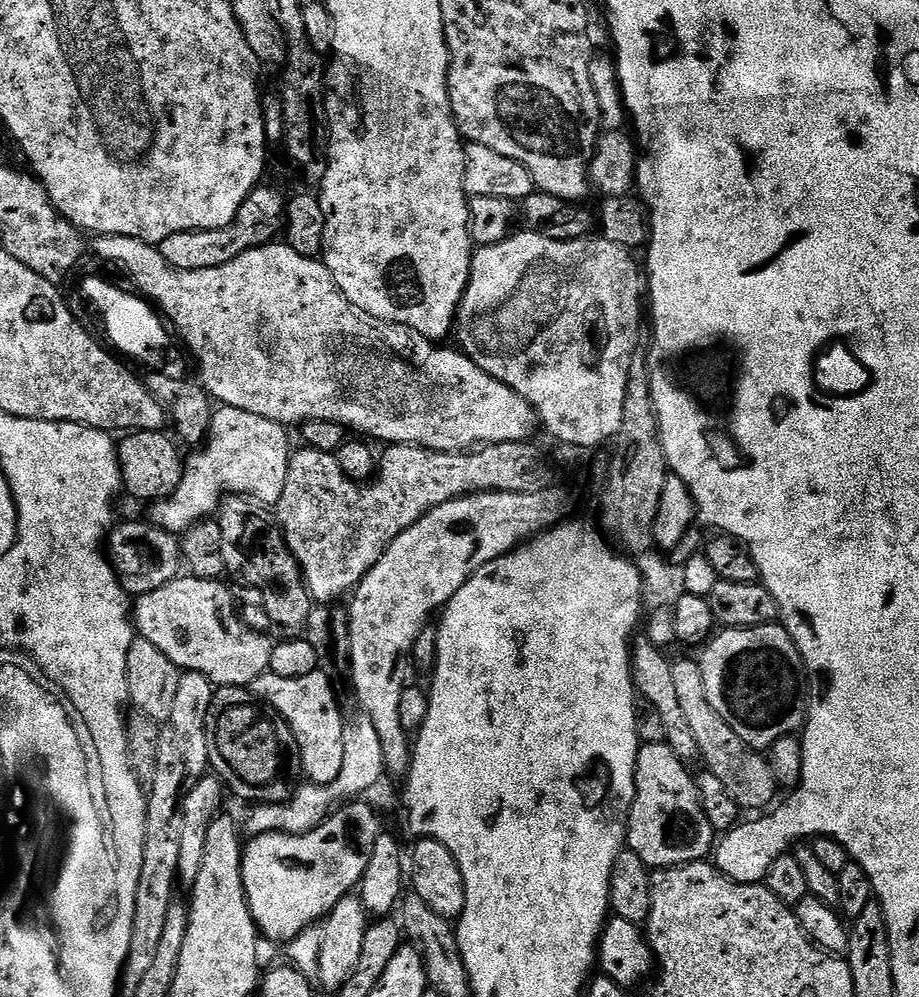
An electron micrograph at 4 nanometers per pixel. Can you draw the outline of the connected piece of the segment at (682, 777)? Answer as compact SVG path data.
M641 744L636 759L636 793L628 815L627 851L638 854L638 858L649 869L676 868L680 864L699 864L709 859L714 848L714 829L700 805L693 777L688 777L689 765L674 754L668 744Z

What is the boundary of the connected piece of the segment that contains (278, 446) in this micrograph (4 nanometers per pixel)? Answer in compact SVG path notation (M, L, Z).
M217 407L212 414L208 427L208 435L203 444L195 449L192 457L183 461L184 473L181 482L172 496L153 503L151 523L166 532L183 534L198 521L207 520L217 515L221 500L229 494L250 494L251 499L265 505L275 506L282 498L282 490L286 486L288 473L288 436L285 425L276 424L266 418L258 418L258 414L250 414L237 408Z

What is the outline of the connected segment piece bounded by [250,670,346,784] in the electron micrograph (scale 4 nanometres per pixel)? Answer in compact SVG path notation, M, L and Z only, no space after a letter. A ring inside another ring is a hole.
M317 670L305 677L282 678L272 671L266 671L250 685L251 692L259 700L272 707L290 726L300 751L300 771L305 781L322 784L334 778L342 770L346 754L344 730L346 719L336 697L336 688L323 670Z

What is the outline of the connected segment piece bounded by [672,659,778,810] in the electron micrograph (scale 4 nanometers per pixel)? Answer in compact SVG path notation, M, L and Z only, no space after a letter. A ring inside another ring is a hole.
M677 659L673 663L672 673L674 686L678 690L678 702L682 702L682 714L688 719L690 734L694 734L694 742L698 742L699 759L704 760L703 767L714 778L718 778L722 786L726 786L730 798L734 798L741 810L767 809L767 804L778 793L778 785L767 759L759 751L749 748L746 742L742 742L742 738L738 738L738 734L734 734L734 730L730 730L728 723L717 714L714 706L710 706L706 698L706 686L702 682L702 670L695 659Z

